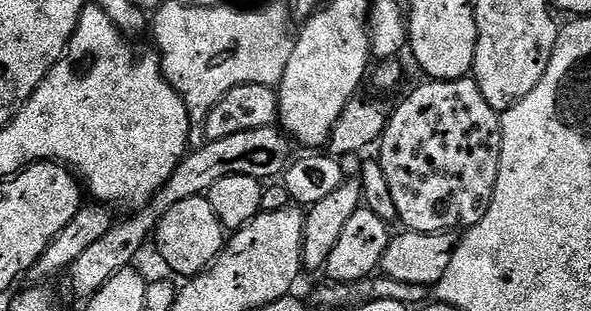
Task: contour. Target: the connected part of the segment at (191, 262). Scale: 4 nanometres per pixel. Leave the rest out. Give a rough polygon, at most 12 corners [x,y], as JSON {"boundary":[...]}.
{"boundary":[[207,197],[182,200],[154,235],[161,260],[195,278],[225,248]]}

